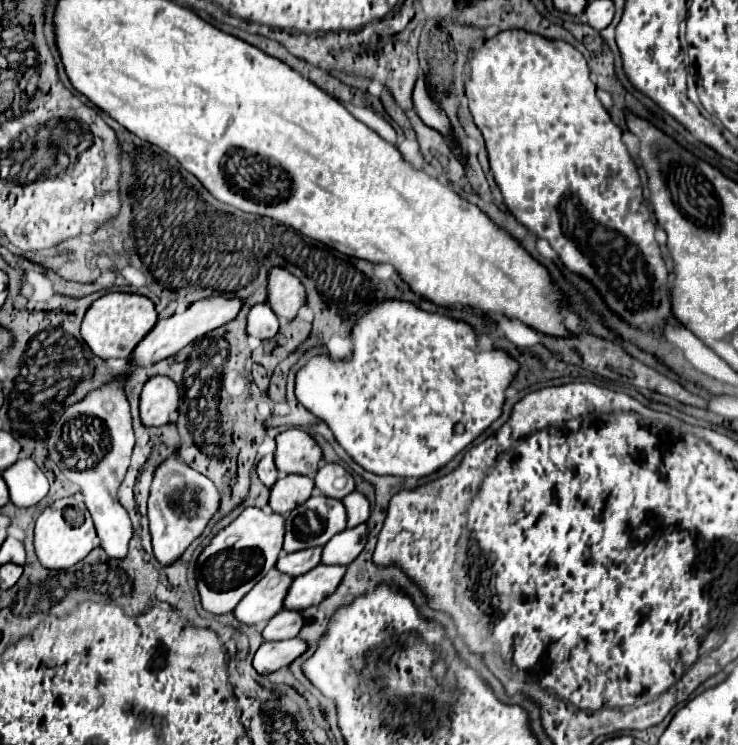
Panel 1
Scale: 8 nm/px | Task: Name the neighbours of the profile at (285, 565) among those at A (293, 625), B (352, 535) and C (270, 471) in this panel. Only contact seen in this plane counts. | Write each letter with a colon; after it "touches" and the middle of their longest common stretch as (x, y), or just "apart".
A: apart
B: touches (321, 554)
C: apart

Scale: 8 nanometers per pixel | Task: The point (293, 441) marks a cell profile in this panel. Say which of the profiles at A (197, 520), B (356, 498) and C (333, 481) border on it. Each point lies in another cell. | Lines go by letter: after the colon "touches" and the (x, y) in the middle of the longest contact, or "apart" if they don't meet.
A: apart
B: apart
C: touches (318, 469)

